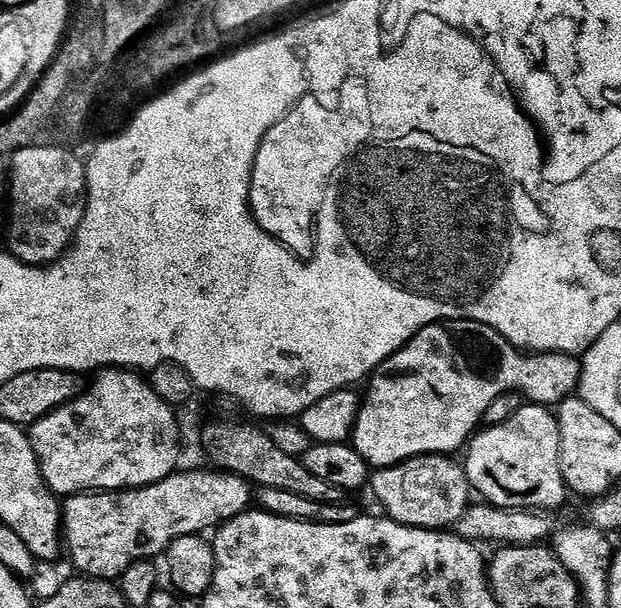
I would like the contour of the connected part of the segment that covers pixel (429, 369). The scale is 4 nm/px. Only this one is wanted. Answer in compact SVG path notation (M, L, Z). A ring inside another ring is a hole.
M452 319L444 323L434 323L430 327L424 328L423 331L418 332L417 335L414 336L410 342L404 344L399 351L394 354L392 357L388 357L380 366L378 366L378 370L374 372L373 375L369 376L368 384L370 383L370 388L367 389L366 395L364 391L364 398L361 400L359 409L358 409L358 420L356 421L356 425L354 426L354 434L352 436L352 446L354 447L356 453L360 455L364 459L366 463L369 463L371 468L383 468L383 467L394 467L398 463L408 462L409 459L419 458L422 455L444 455L444 456L453 456L458 451L461 452L463 448L467 446L468 440L479 430L480 424L485 420L486 410L488 409L488 405L492 405L492 401L496 401L496 397L500 397L504 393L508 393L509 391L517 391L519 395L522 396L523 400L529 401L534 405L557 405L562 403L564 400L571 398L577 392L578 382L580 381L580 373L582 372L582 364L579 362L577 358L573 355L559 355L557 353L523 353L519 348L514 347L509 341L500 333L496 333L496 329L492 329L488 325L484 325L483 323L474 323L471 319Z

